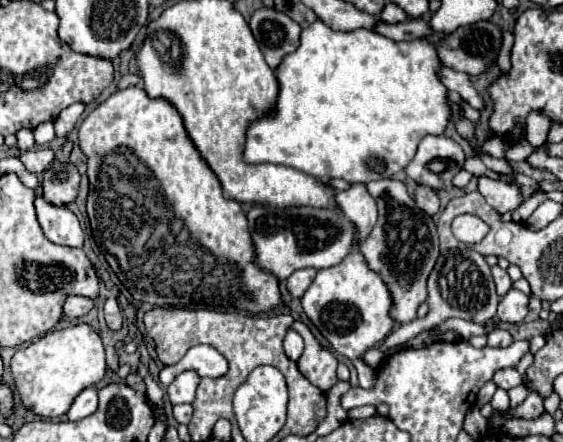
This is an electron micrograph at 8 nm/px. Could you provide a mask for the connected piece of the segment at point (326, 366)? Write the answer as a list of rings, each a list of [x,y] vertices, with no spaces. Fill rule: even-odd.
[[[295,321],[291,325],[303,339],[305,339],[305,355],[297,361],[299,371],[321,391],[329,391],[337,383],[337,359],[333,353],[321,347],[321,343],[315,339],[315,335],[309,331],[309,327],[303,321]]]

